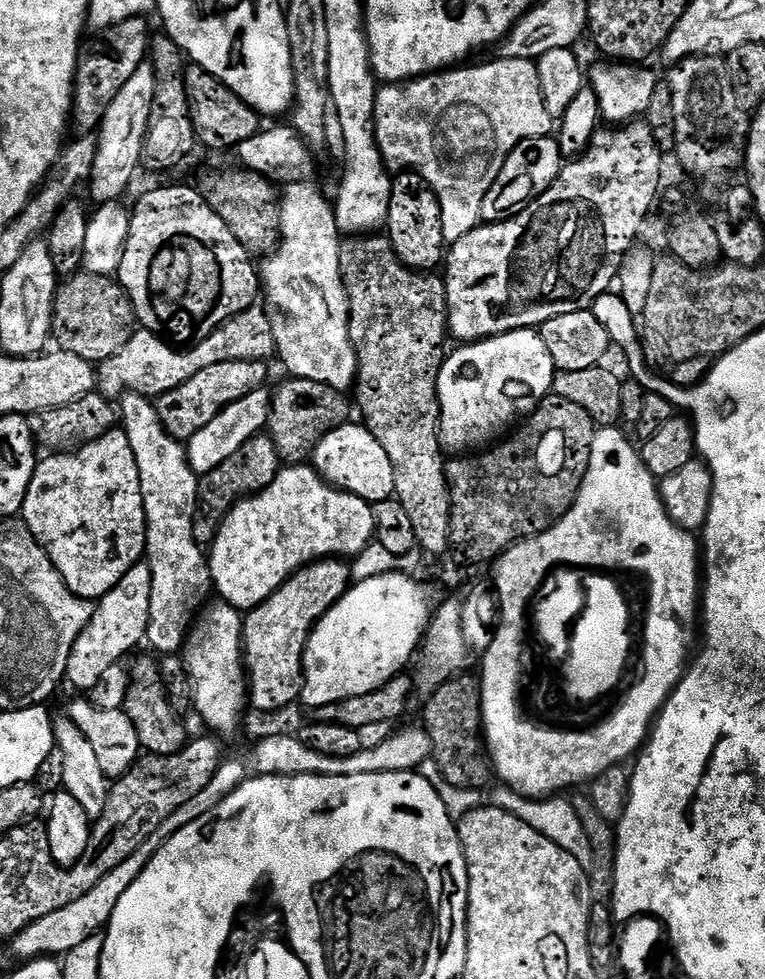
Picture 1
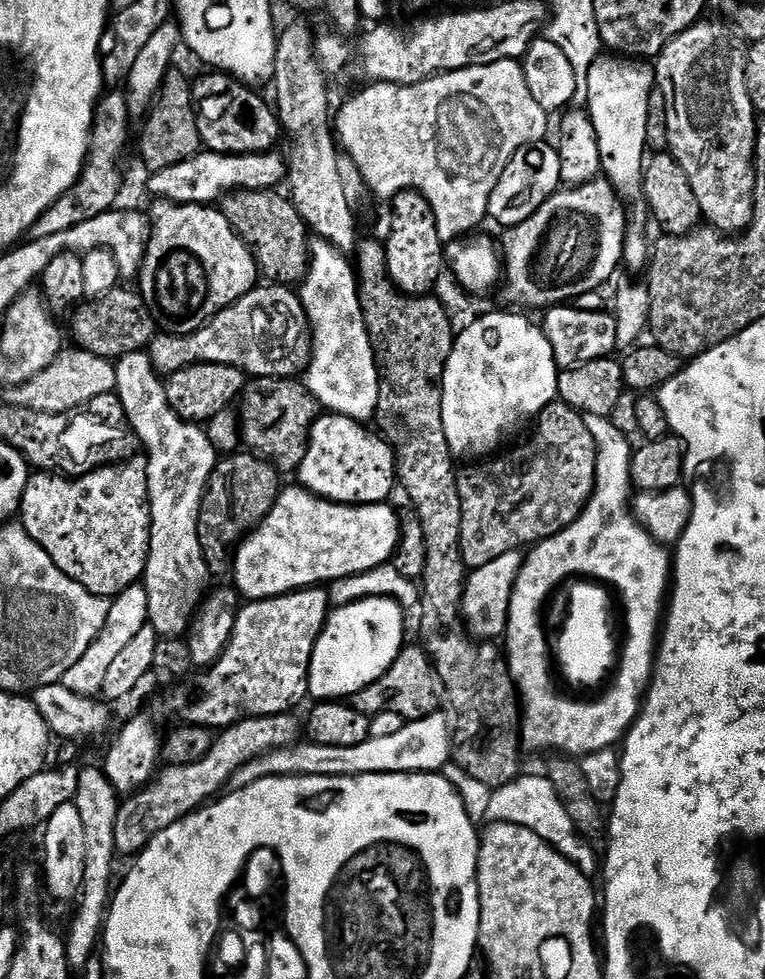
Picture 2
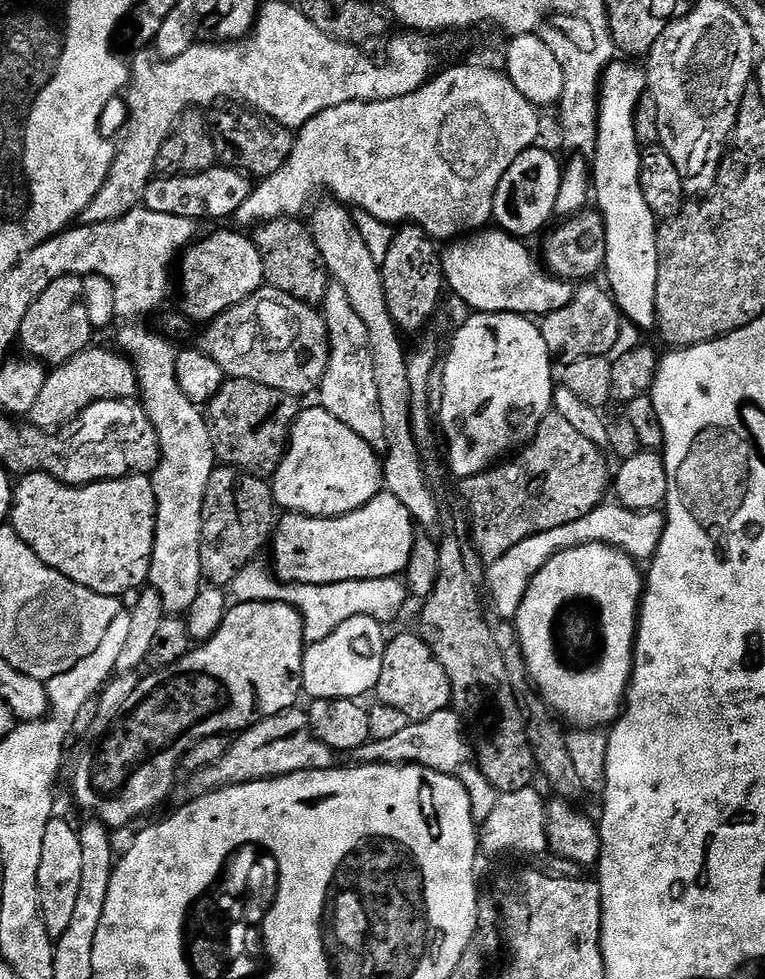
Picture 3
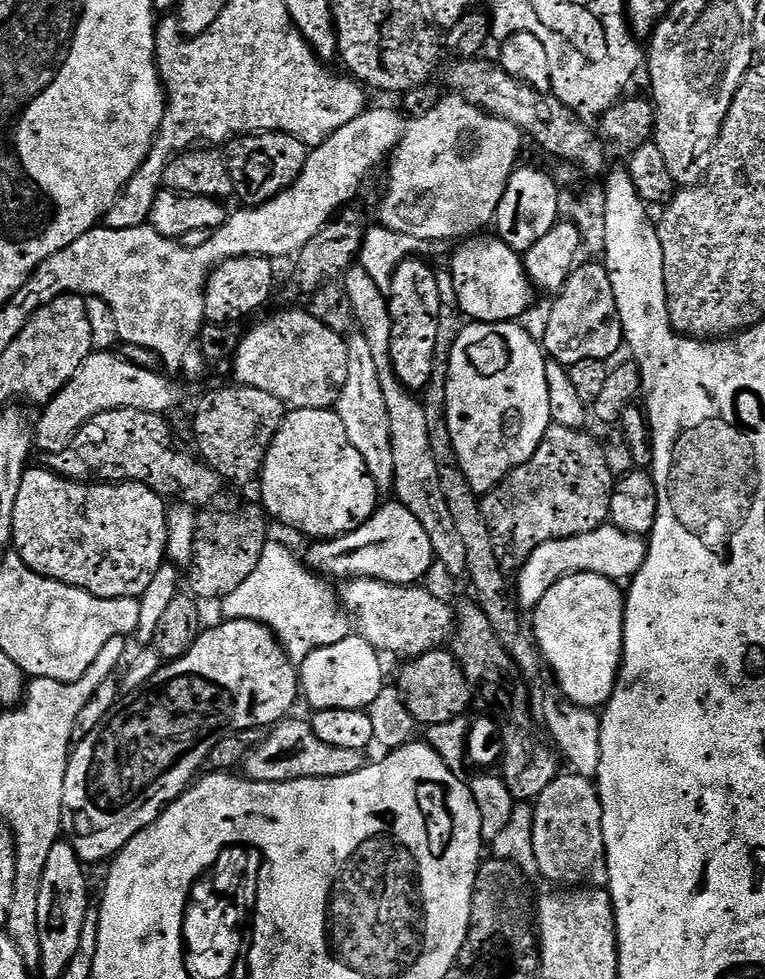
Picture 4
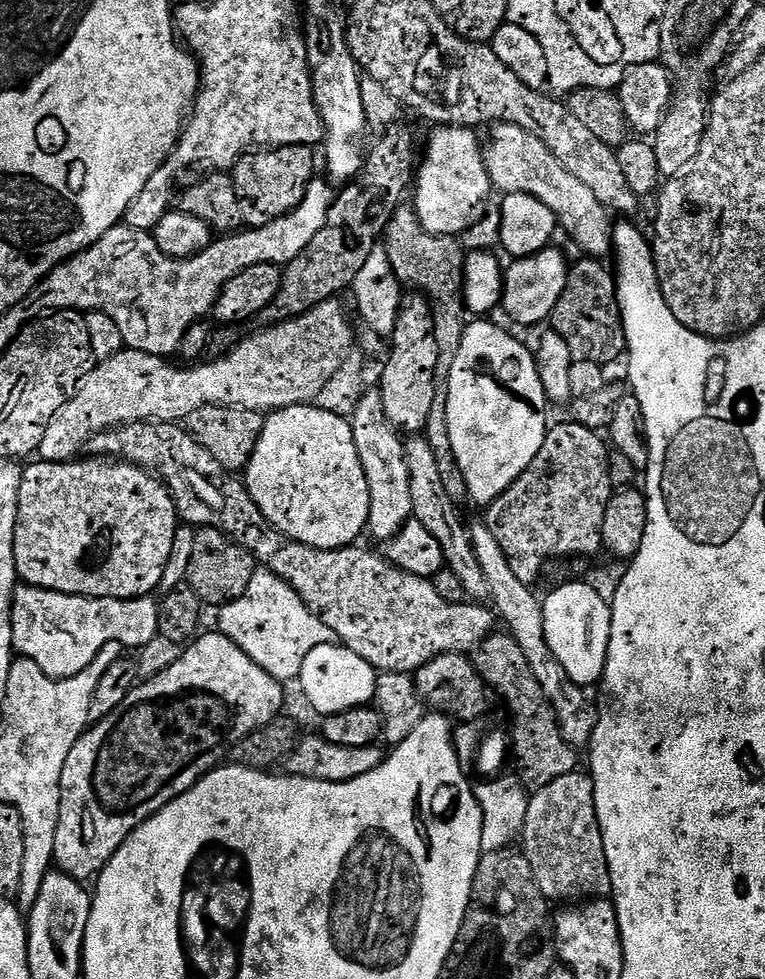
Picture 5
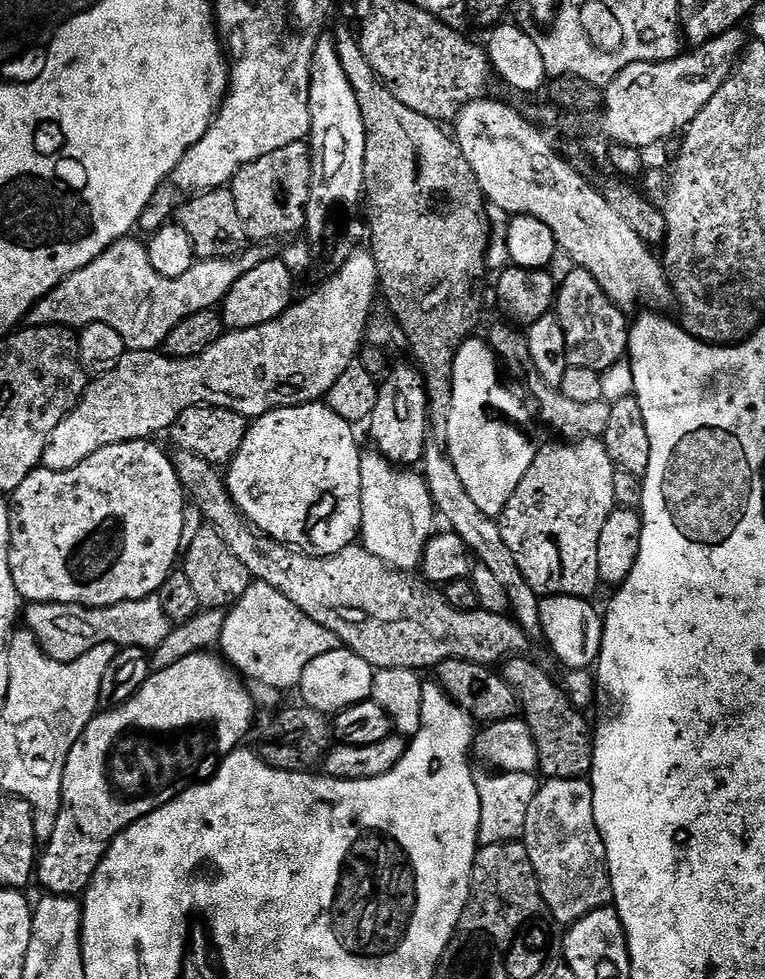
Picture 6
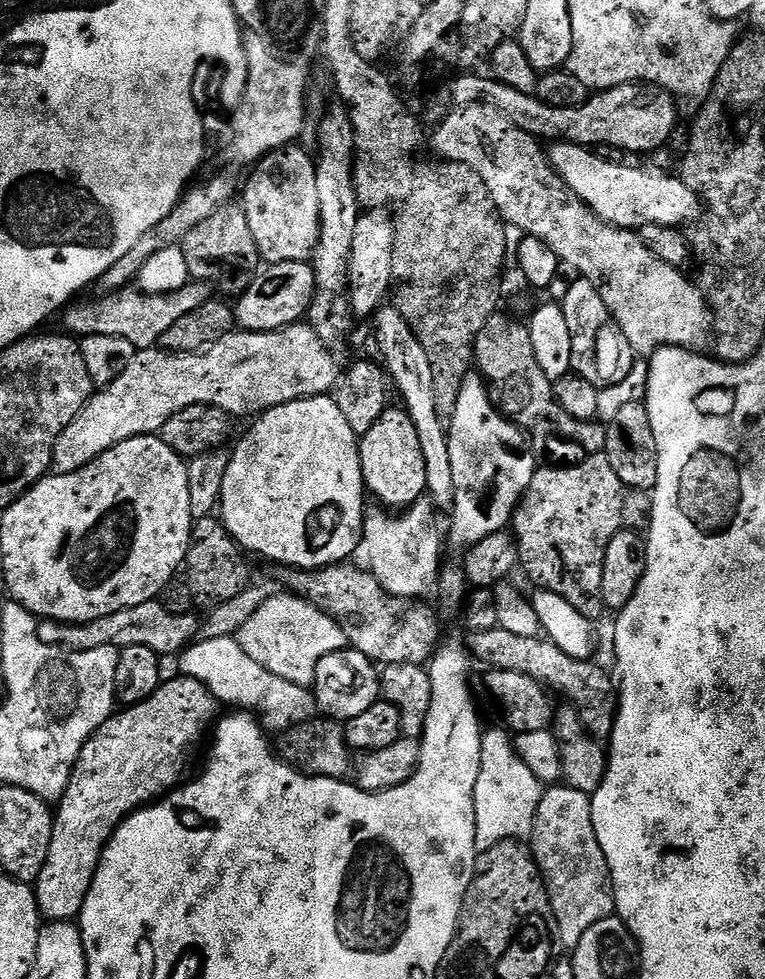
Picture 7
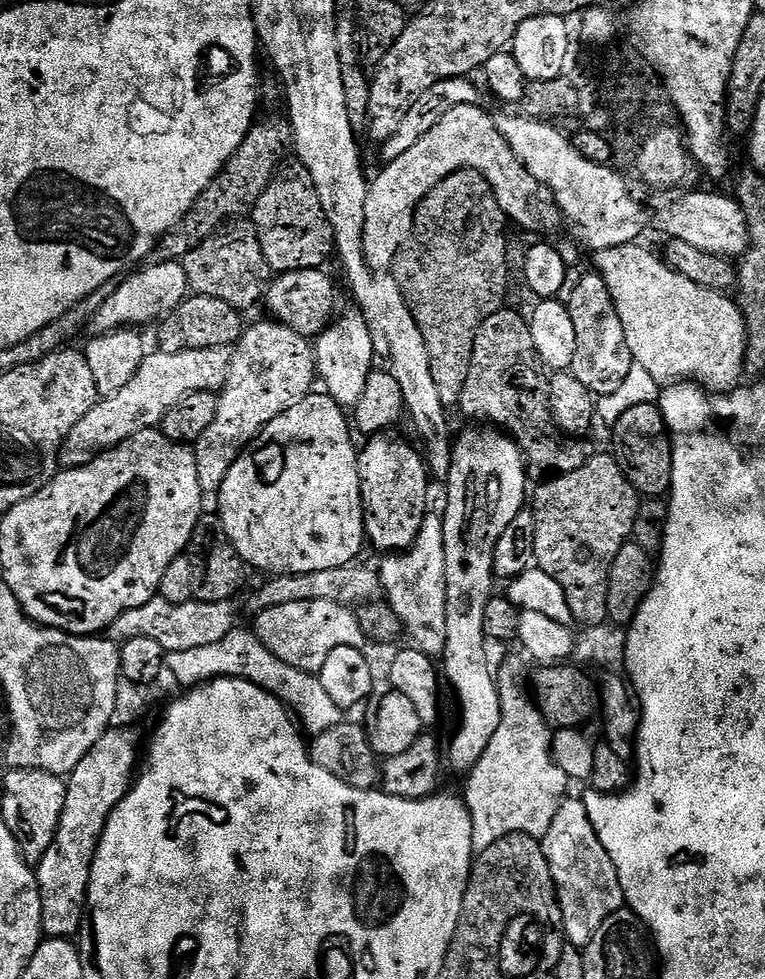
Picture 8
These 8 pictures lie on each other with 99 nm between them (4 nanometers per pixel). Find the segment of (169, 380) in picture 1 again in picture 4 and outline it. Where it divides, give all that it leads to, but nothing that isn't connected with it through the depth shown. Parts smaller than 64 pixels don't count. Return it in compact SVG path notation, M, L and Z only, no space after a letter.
M284 308L239 337L231 357L235 383L274 394L289 409L335 409L348 377L348 342L303 308Z

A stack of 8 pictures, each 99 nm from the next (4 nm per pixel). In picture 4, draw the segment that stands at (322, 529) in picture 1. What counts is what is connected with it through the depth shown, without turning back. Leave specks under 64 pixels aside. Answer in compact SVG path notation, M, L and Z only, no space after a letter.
M398 502L381 503L370 519L345 536L320 538L308 548L306 563L313 572L324 578L363 578L381 580L387 584L416 586L423 581L434 563L430 538L422 530L422 522Z

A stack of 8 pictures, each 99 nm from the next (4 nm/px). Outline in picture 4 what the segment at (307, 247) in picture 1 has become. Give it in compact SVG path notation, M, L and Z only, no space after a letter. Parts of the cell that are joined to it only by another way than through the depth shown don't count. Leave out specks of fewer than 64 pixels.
M359 330L347 337L348 342L348 377L346 386L338 398L335 411L340 416L342 426L346 426L346 438L354 445L354 450L362 454L362 462L366 462L366 470L370 478L374 478L377 489L392 488L394 482L394 454L390 446L390 418L386 414L386 398L382 398L382 386L378 386L378 366L374 366L374 357L370 346L366 346L366 338Z

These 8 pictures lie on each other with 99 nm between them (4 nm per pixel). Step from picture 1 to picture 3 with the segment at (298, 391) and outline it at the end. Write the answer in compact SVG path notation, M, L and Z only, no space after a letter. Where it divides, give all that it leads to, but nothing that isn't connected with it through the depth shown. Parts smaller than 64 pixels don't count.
M225 379L216 397L206 405L210 442L217 461L229 468L241 468L251 476L275 476L288 447L292 425L301 411L301 401L295 396L258 382Z

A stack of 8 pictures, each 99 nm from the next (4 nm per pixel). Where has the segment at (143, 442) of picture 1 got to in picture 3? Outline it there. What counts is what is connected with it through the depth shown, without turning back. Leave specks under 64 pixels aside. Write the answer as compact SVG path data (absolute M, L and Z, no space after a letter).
M136 332L125 342L124 348L123 351L130 357L136 369L136 379L142 396L144 392L142 397L144 410L150 422L154 424L160 443L160 464L150 476L156 495L156 537L148 578L151 588L161 595L165 613L186 614L190 606L194 606L194 598L198 598L204 580L200 557L202 506L210 474L218 467L218 461L212 449L210 430L201 405L193 404L190 398L186 398L186 394L182 394L182 386L178 386L177 349L172 349L171 342L156 332Z

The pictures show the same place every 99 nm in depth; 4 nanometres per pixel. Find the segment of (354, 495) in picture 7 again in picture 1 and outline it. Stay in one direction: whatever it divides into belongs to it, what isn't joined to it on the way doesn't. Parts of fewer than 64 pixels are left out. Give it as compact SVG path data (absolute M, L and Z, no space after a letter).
M349 422L330 430L322 442L318 442L310 460L317 472L337 490L352 492L376 505L383 500L391 500L396 494L396 471L386 446L376 437L375 432L363 423Z

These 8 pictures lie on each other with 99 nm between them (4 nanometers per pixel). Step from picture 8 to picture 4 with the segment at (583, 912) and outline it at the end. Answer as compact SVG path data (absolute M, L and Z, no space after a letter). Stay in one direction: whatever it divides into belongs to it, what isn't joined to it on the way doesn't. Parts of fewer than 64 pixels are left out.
M575 774L557 775L554 782L550 782L550 786L546 786L546 790L542 790L542 794L537 796L532 809L532 833L534 834L534 858L536 859L536 872L544 875L546 879L553 880L556 886L579 886L582 888L607 888L608 887L608 863L604 855L606 854L606 842L602 838L602 802L600 801L600 790L593 781L582 778Z

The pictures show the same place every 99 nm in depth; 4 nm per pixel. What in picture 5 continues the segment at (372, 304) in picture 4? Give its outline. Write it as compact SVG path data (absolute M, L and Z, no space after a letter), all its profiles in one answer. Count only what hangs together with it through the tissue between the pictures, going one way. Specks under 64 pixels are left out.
M412 438L404 445L404 457L406 466L410 470L414 519L422 526L426 526L426 530L430 530L434 538L438 538L438 546L442 546L447 571L452 572L458 578L458 582L462 582L465 595L477 603L487 603L491 599L490 582L482 570L482 565L478 563L478 554L474 554L469 525L467 523L464 525L464 520L456 509L459 508L457 501L452 500L450 494L446 494L442 473L438 471L438 462L434 458L434 450L430 450L427 439Z

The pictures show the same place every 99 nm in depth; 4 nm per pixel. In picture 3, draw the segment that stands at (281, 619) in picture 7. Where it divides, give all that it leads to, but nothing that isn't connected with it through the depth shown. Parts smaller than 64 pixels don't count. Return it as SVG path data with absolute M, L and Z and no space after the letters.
M253 562L245 566L230 585L230 596L241 604L250 602L282 602L294 606L304 619L304 642L311 646L330 638L342 626L342 622L350 622L350 618L372 616L378 621L389 622L410 601L408 585L403 579L370 578L369 580L351 580L350 582L334 582L314 586L313 584L286 584L277 580L275 571L267 563Z

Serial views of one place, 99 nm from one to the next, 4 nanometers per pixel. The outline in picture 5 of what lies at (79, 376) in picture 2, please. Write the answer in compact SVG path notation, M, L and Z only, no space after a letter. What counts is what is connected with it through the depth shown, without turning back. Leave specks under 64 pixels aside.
M333 298L326 300L309 312L302 313L300 317L288 320L284 324L278 324L264 331L253 331L251 334L245 335L243 340L236 348L229 350L229 353L220 360L210 362L200 362L195 366L184 366L188 368L175 368L174 365L162 356L151 356L145 352L139 352L133 348L114 354L108 360L101 360L95 366L89 368L88 373L84 376L84 381L76 387L76 393L70 398L70 402L66 402L66 406L62 406L62 410L58 410L58 414L54 414L54 422L50 422L50 426L46 426L46 438L42 438L39 459L46 464L67 464L75 461L76 456L81 451L87 449L89 442L100 432L107 432L117 428L123 428L125 424L142 424L145 422L184 422L187 421L190 414L194 414L194 410L198 410L204 404L222 404L226 408L245 408L251 412L259 412L261 414L271 414L277 408L289 408L295 404L306 404L315 401L316 396L322 390L330 378L334 378L334 374L338 374L338 370L344 364L344 360L353 351L353 321L348 321L348 316L344 313L344 308L339 304L340 300Z

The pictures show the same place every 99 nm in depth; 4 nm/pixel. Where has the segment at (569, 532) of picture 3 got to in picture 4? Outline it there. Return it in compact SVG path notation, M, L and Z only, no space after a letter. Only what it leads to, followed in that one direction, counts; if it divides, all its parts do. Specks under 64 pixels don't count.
M605 522L586 534L542 542L524 559L515 573L514 596L521 609L534 610L538 602L542 602L546 590L550 590L550 586L554 586L554 582L558 582L563 576L589 572L602 574L617 582L628 582L638 574L638 570L642 570L647 557L648 540L645 537L623 532L612 523Z

